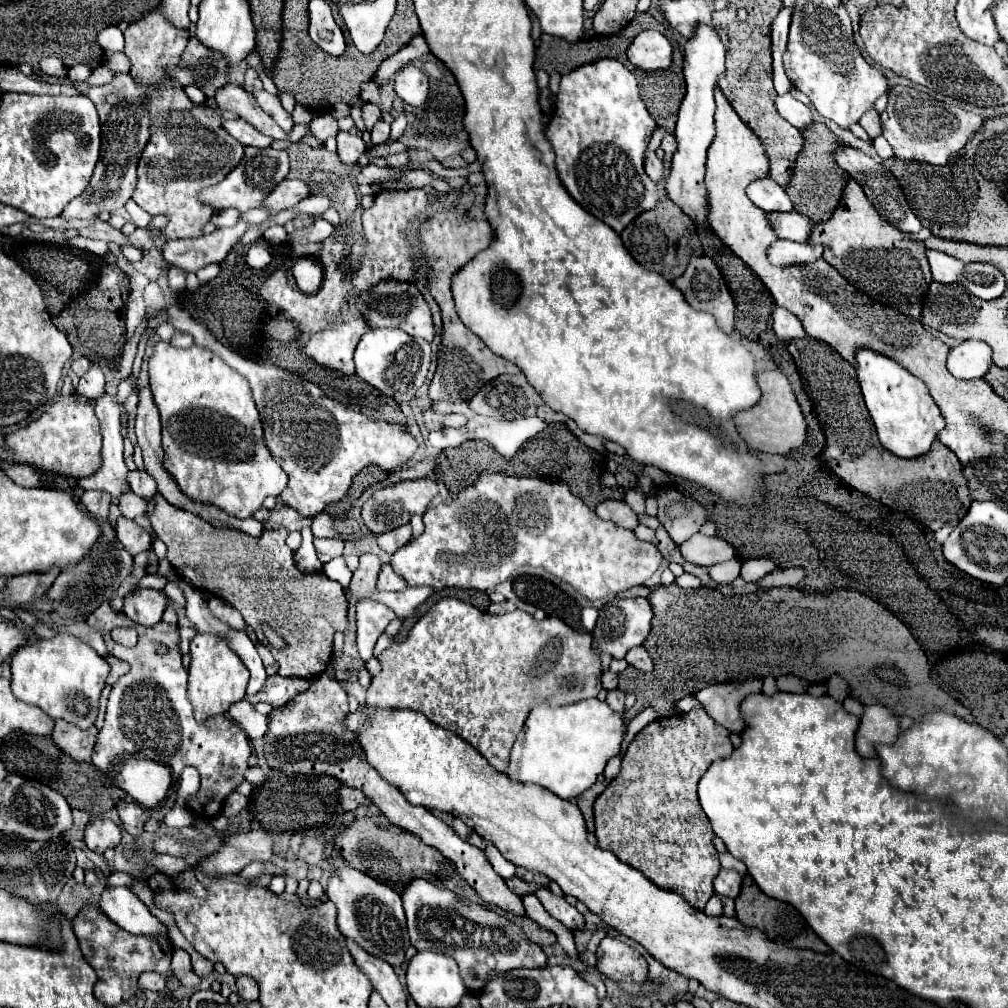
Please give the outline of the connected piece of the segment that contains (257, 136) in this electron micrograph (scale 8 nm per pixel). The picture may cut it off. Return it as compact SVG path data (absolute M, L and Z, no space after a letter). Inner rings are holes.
M238 118L238 120L226 120L224 122L224 130L228 130L228 134L232 134L244 146L266 148L266 146L270 146L274 142L270 136L264 136L254 126L250 126L250 122L246 122L242 118Z

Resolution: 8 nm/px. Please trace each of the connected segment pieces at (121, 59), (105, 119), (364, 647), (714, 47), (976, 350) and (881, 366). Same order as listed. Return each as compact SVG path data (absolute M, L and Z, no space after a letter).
M124 52L110 54L108 60L106 60L106 66L108 66L112 72L128 72L128 70L130 70L130 62L128 62L128 58L126 58Z
M116 74L116 78L106 86L88 86L86 82L76 82L76 90L88 96L100 116L102 124L102 146L100 146L100 160L94 168L90 184L86 190L74 198L60 214L64 220L90 220L96 218L100 212L112 212L122 208L134 192L136 186L136 166L138 158L150 138L148 132L148 108L144 104L146 90L144 86L136 84L130 74Z
M360 600L356 604L356 622L358 622L358 652L366 662L372 658L372 648L384 628L396 618L392 609L374 600Z
M698 24L692 38L684 44L684 78L686 78L686 96L682 100L678 122L676 122L676 142L678 150L672 156L670 176L666 178L666 192L668 198L682 208L696 224L708 222L708 190L704 186L704 164L706 164L706 150L714 140L716 126L714 126L714 86L724 72L724 44L716 30L708 24Z
M964 340L950 348L946 364L950 374L956 378L982 378L992 366L992 350L982 340Z
M870 348L856 350L856 378L864 396L864 404L876 426L880 444L900 458L926 454L938 432L944 428L944 418L932 400L926 384L898 364L896 360L878 354Z

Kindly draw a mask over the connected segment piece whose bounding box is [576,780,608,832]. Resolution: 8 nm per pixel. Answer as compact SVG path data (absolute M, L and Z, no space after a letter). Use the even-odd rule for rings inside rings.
M606 780L602 782L596 782L594 786L590 786L588 790L584 790L578 798L576 798L576 804L580 806L584 818L586 818L586 826L588 826L588 832L594 832L594 812L592 812L592 806L594 806L594 800L604 792L604 788L608 786Z

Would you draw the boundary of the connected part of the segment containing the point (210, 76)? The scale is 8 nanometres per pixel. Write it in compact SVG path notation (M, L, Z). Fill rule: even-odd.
M198 38L188 40L180 66L170 68L170 76L176 84L196 84L208 98L214 98L214 88L228 82L228 74L228 60L224 60L220 52L214 52L198 42Z

